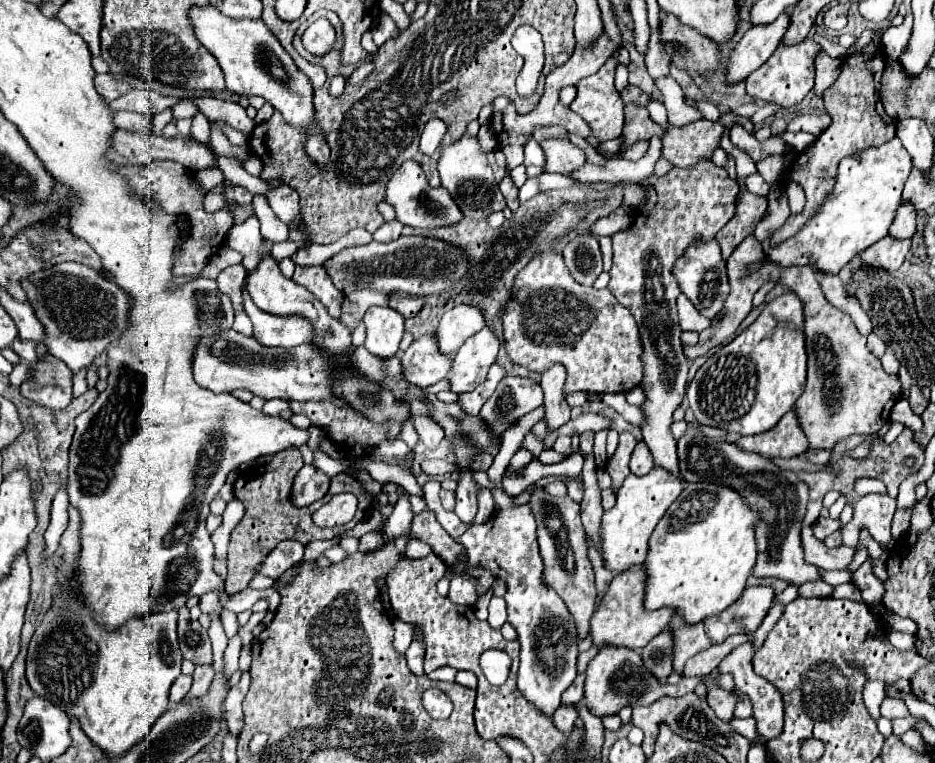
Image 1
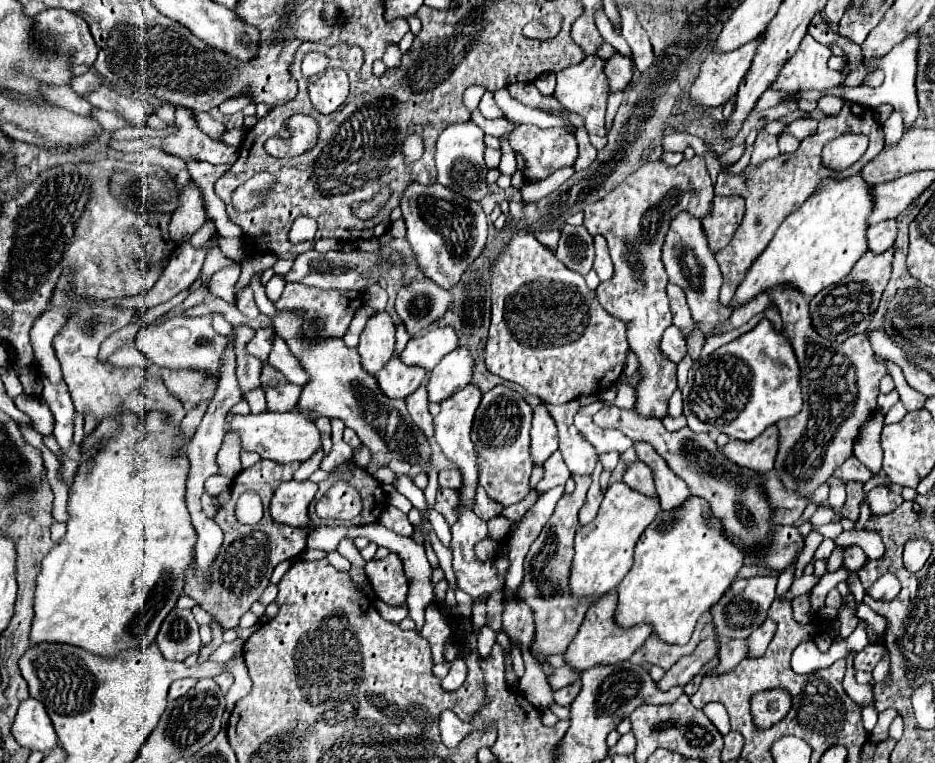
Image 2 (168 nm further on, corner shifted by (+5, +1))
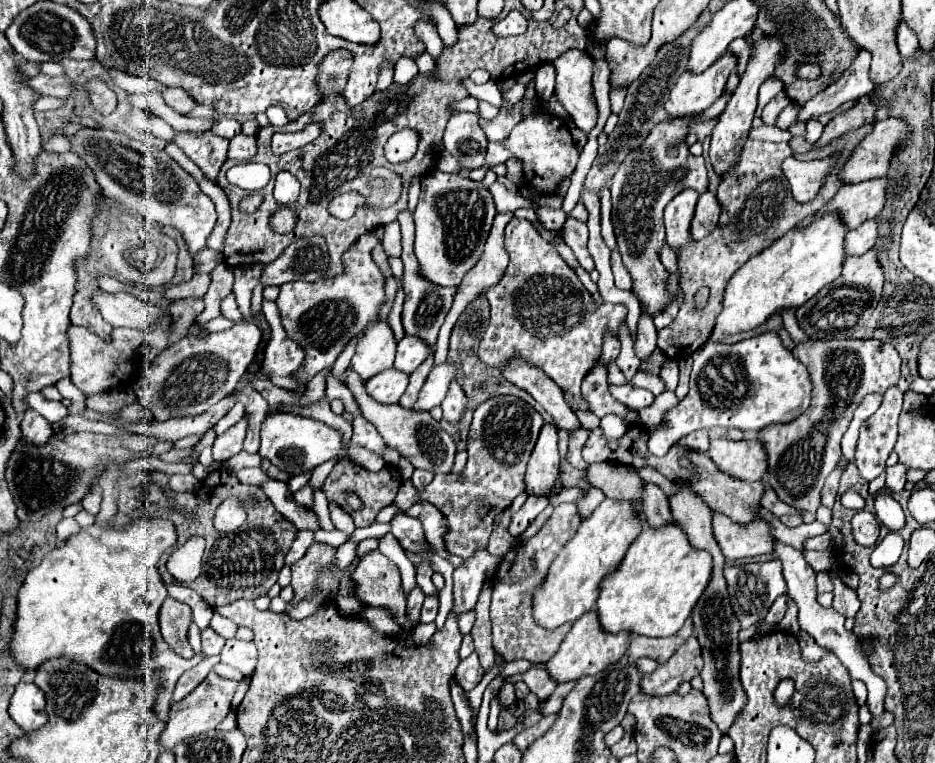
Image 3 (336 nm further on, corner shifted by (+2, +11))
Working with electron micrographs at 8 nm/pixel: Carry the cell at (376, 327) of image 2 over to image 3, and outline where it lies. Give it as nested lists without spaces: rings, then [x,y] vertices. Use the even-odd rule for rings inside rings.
[[[380,320],[372,324],[358,342],[356,354],[352,358],[352,368],[362,376],[362,380],[368,380],[374,374],[390,368],[394,364],[394,354],[394,332],[386,320]]]

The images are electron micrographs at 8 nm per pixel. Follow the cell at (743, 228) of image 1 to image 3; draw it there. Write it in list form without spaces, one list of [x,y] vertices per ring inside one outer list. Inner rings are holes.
[[[704,192],[698,200],[696,214],[692,220],[692,240],[708,236],[716,228],[718,220],[720,220],[720,200],[716,198],[714,192]]]

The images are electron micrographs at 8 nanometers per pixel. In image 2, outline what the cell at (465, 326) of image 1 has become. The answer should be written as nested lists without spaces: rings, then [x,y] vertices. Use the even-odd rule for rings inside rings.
[[[433,328],[421,336],[409,340],[405,350],[399,354],[399,360],[407,366],[419,366],[431,372],[439,360],[457,348],[457,334],[453,328]]]

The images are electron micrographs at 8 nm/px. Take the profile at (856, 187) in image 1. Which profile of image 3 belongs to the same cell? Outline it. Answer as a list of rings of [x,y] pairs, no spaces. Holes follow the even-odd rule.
[[[830,212],[818,216],[812,226],[794,226],[772,246],[752,256],[728,282],[724,292],[724,308],[716,318],[712,340],[720,342],[724,334],[734,334],[760,326],[770,314],[780,308],[798,308],[808,302],[820,288],[834,282],[840,276],[844,254],[844,238],[848,234],[844,220]]]

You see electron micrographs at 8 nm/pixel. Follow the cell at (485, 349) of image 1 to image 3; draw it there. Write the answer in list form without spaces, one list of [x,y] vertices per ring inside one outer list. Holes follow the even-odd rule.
[[[450,360],[442,362],[440,366],[434,366],[420,390],[418,402],[412,408],[414,410],[430,410],[430,408],[438,406],[446,398],[448,386],[456,376],[458,376],[458,366]]]

